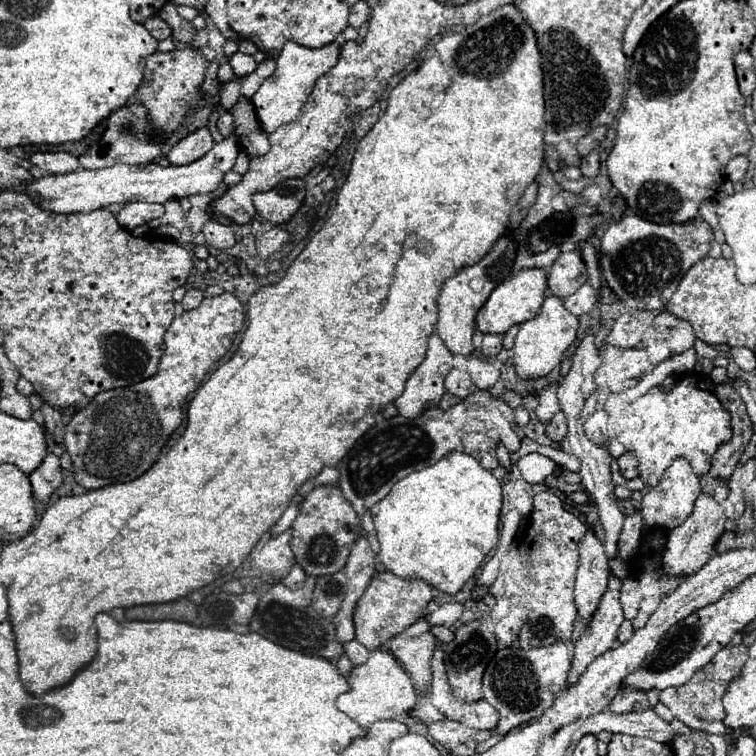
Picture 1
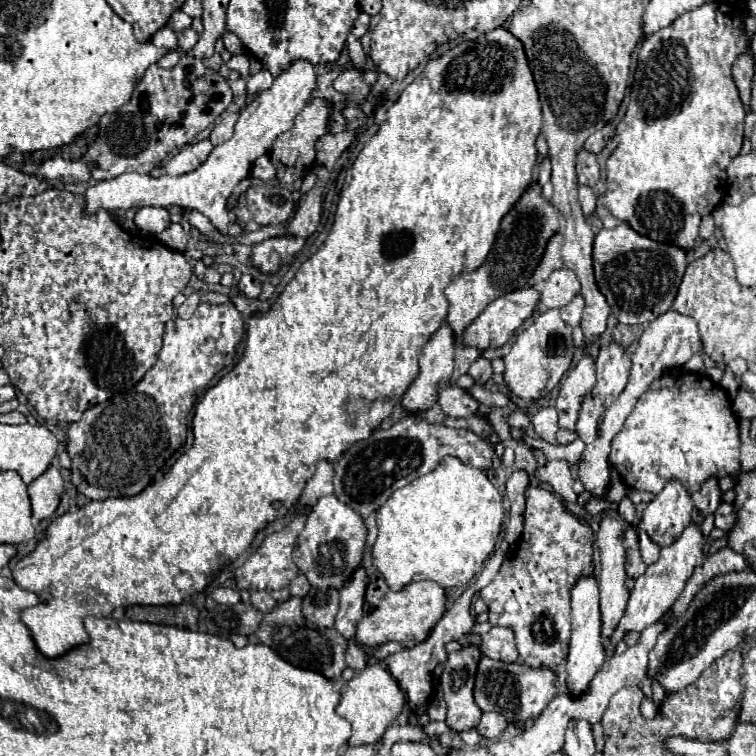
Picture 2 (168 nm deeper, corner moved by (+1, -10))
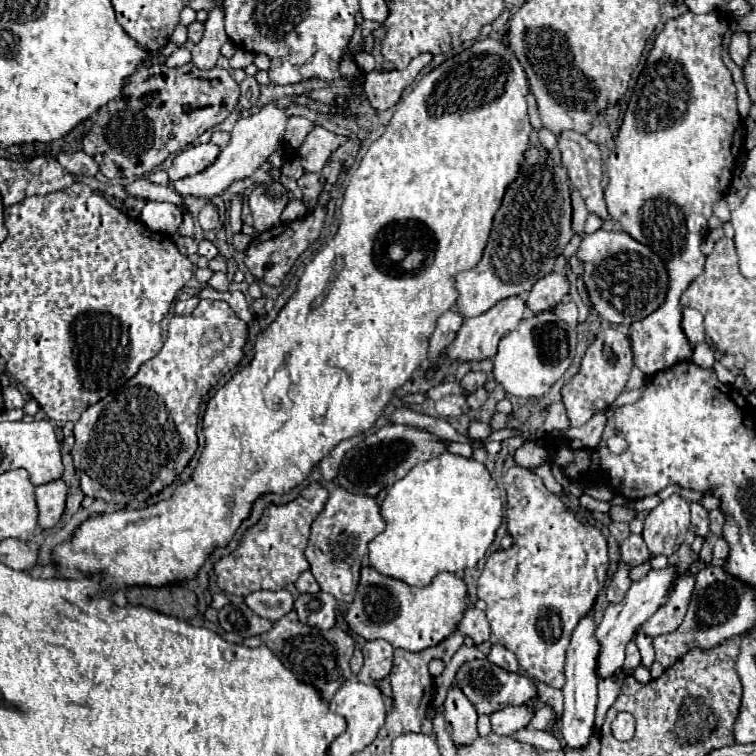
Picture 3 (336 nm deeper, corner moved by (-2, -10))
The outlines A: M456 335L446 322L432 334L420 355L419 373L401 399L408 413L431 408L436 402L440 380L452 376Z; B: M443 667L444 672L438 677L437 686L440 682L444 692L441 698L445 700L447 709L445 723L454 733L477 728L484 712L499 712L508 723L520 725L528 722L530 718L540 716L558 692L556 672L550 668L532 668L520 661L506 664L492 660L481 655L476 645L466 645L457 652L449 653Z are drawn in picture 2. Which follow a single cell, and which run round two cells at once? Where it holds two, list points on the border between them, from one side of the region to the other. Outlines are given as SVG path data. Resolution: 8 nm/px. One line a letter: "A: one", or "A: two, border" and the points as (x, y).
A: one
B: two, border (481, 655), (477, 661), (477, 668), (474, 674), (472, 695), (477, 707), (482, 712)

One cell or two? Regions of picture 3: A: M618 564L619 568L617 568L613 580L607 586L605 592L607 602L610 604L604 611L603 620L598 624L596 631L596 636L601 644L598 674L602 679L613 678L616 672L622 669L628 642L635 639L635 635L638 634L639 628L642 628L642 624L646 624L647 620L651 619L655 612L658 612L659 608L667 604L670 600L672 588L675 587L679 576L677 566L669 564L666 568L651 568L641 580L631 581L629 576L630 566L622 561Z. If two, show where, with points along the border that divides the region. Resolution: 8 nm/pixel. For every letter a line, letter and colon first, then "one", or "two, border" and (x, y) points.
A: two, border (632, 581), (622, 599), (610, 604)

